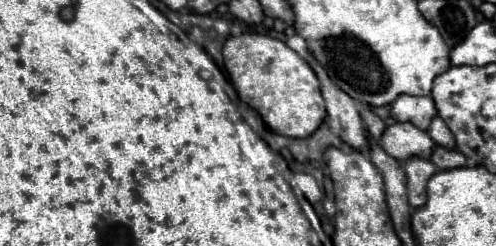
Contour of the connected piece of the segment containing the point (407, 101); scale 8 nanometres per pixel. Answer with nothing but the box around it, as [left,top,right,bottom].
[392,95,436,129]

